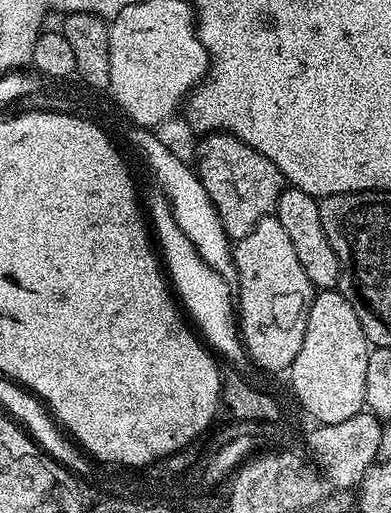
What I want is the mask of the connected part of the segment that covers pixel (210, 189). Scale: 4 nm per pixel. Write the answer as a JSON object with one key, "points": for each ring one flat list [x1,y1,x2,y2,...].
{"points":[[209,133,199,138,194,170,200,177,206,194,222,219,225,234,233,242,242,240,263,217,275,214,280,192,286,187,284,176,254,147,230,133]]}

